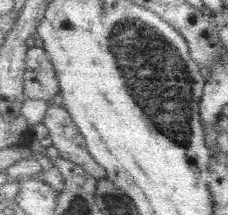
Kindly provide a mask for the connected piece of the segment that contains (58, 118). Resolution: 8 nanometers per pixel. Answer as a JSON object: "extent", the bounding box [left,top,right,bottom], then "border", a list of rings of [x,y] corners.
{"extent":[43,103,107,179],"border":[[[51,103],[43,123],[49,131],[47,142],[58,149],[60,156],[84,166],[96,179],[107,177],[106,168],[94,159],[86,147],[85,137],[63,104]]]}

